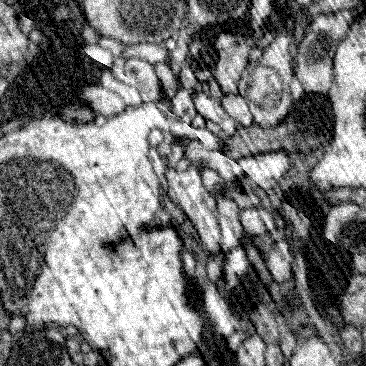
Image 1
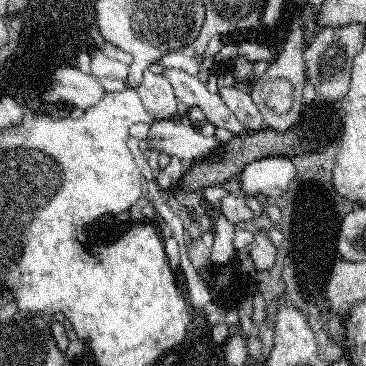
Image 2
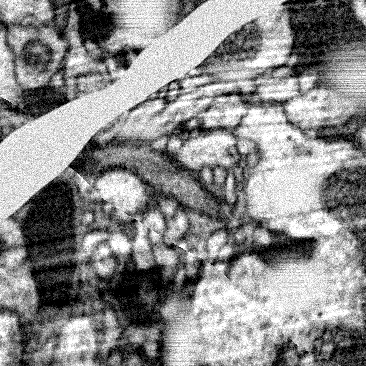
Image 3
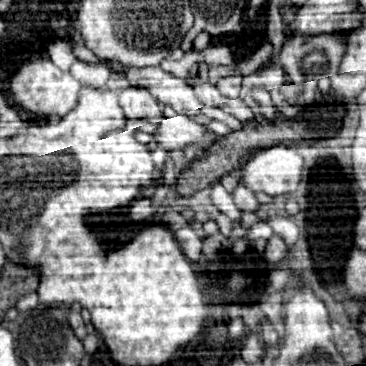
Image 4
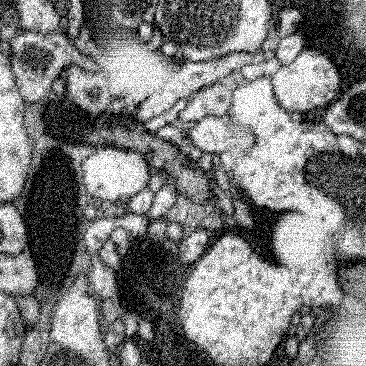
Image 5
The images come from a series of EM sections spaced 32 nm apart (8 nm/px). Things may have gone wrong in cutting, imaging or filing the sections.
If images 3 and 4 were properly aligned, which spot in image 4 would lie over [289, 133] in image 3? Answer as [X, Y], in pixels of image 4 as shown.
[78, 119]

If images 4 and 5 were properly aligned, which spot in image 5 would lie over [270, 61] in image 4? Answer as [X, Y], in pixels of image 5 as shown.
[78, 56]

